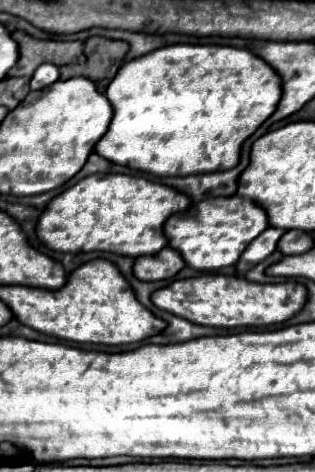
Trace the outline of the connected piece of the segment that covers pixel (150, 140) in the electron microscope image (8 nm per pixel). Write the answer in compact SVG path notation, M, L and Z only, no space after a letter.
M178 43L124 63L108 85L106 97L114 109L114 117L106 135L96 143L96 153L112 163L158 177L184 177L238 165L242 143L278 107L282 97L282 79L270 65L266 65L266 61L248 49Z

